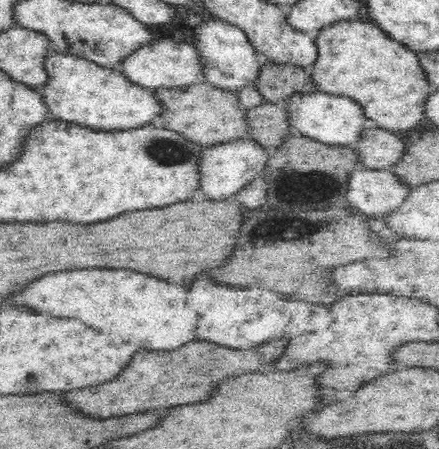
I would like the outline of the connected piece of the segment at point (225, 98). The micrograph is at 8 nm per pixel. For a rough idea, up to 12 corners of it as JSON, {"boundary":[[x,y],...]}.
{"boundary":[[156,88],[165,128],[203,148],[248,137],[234,91]]}

